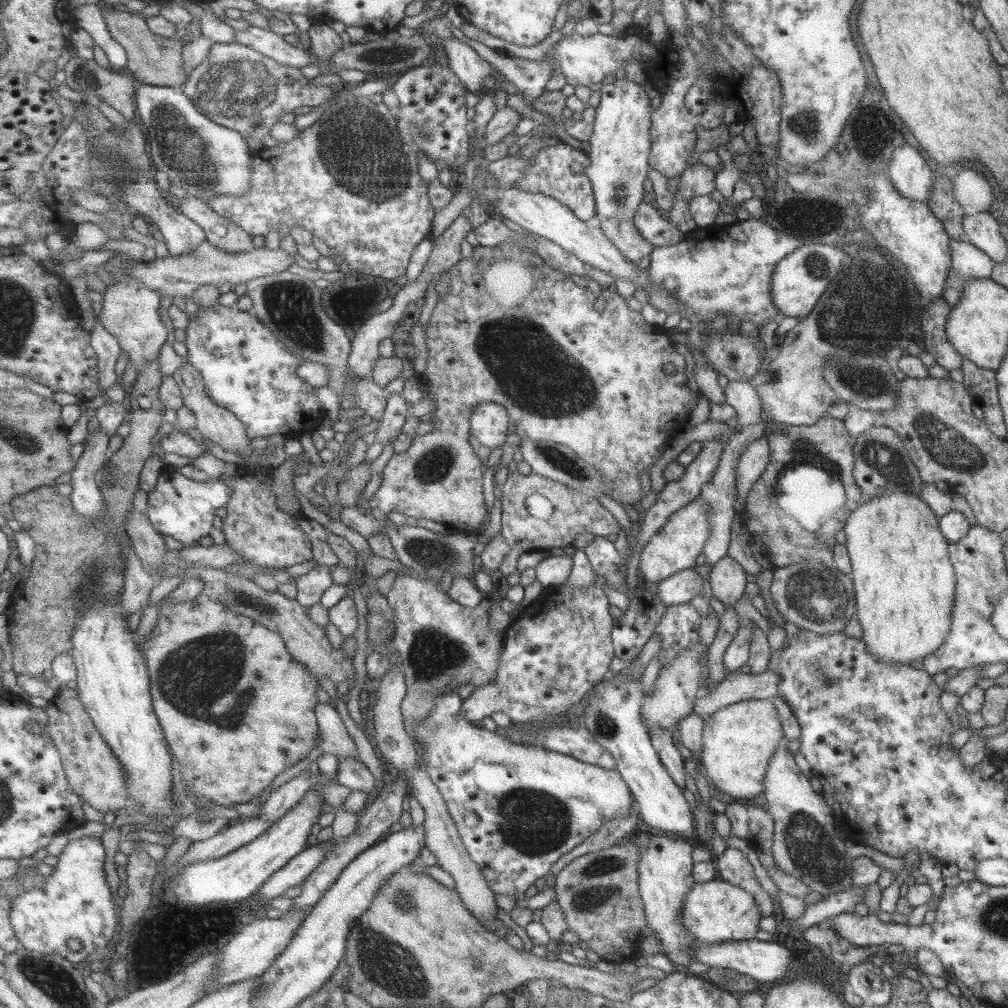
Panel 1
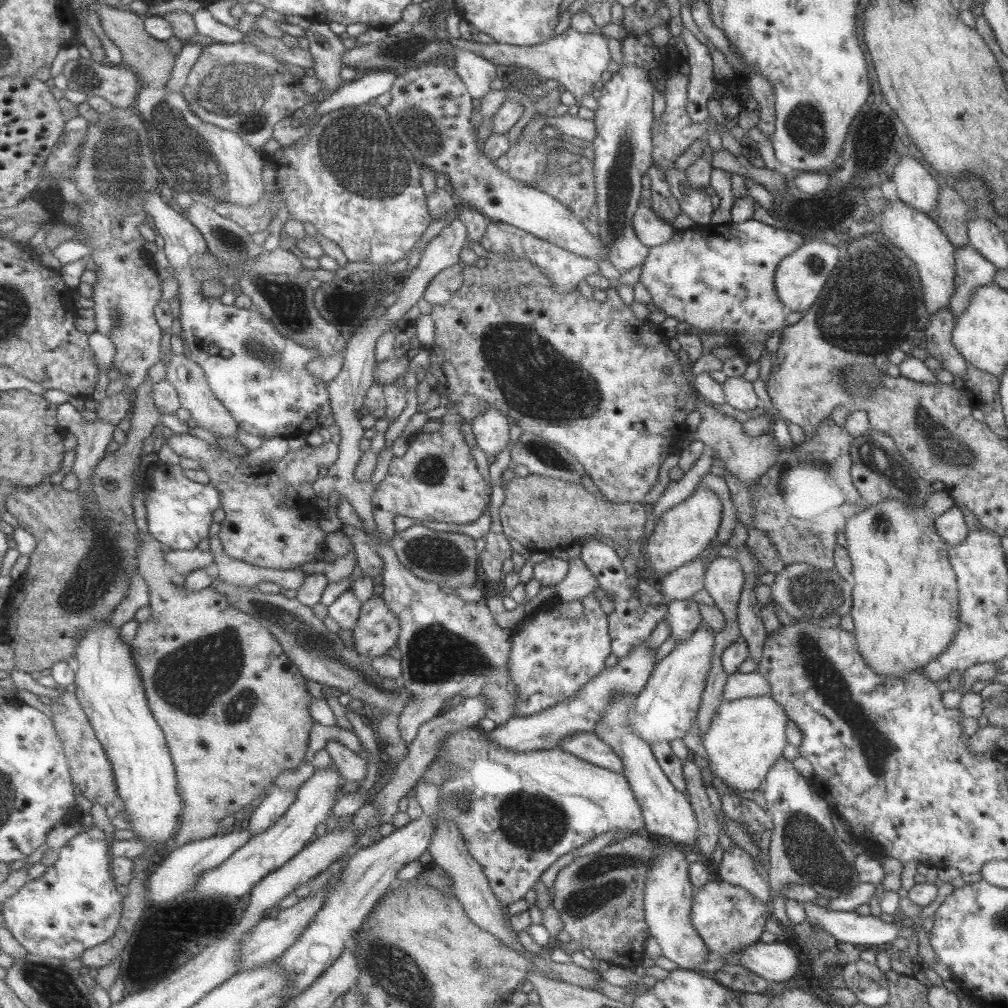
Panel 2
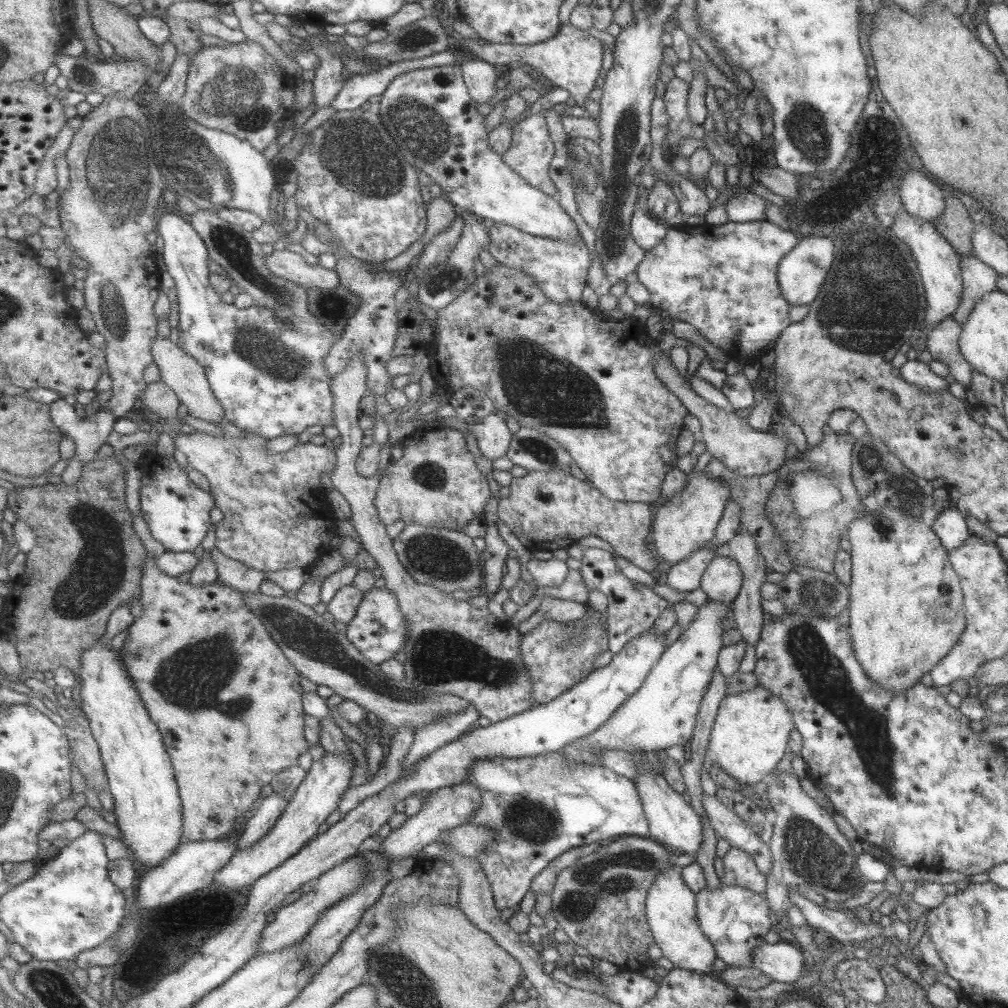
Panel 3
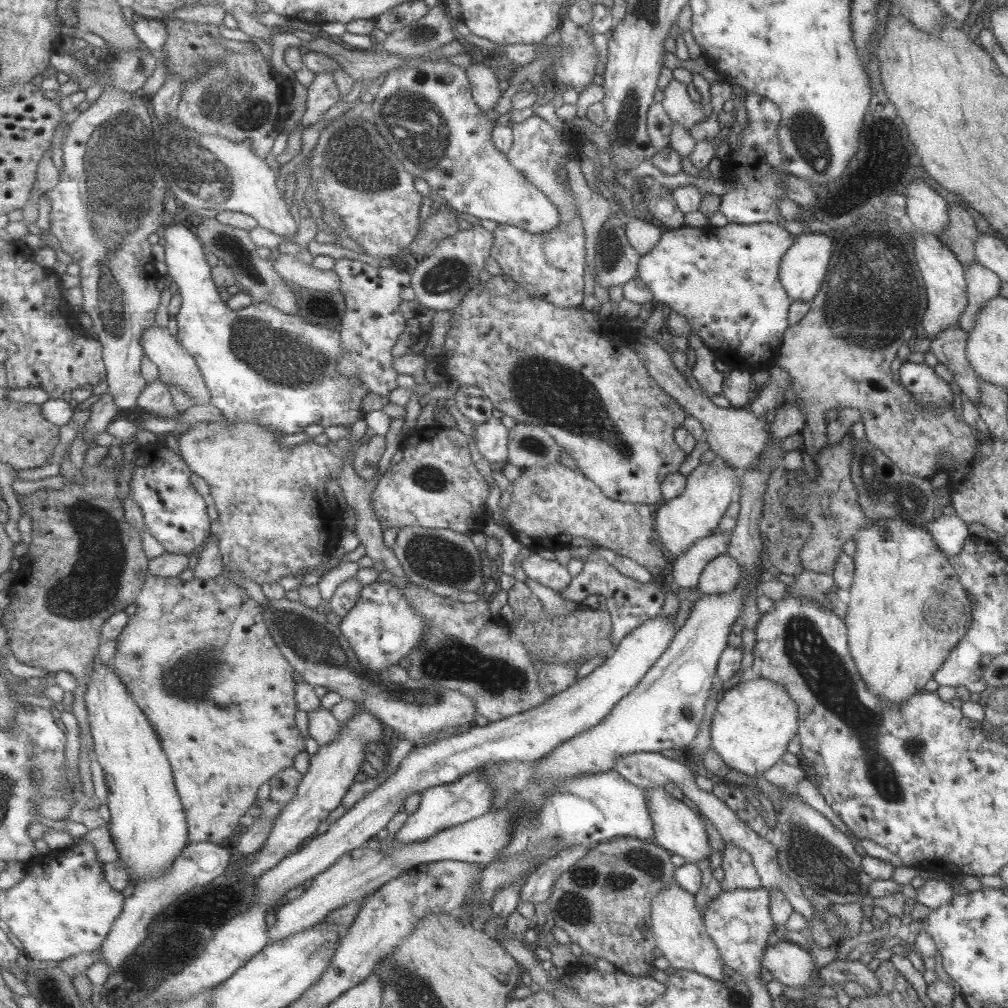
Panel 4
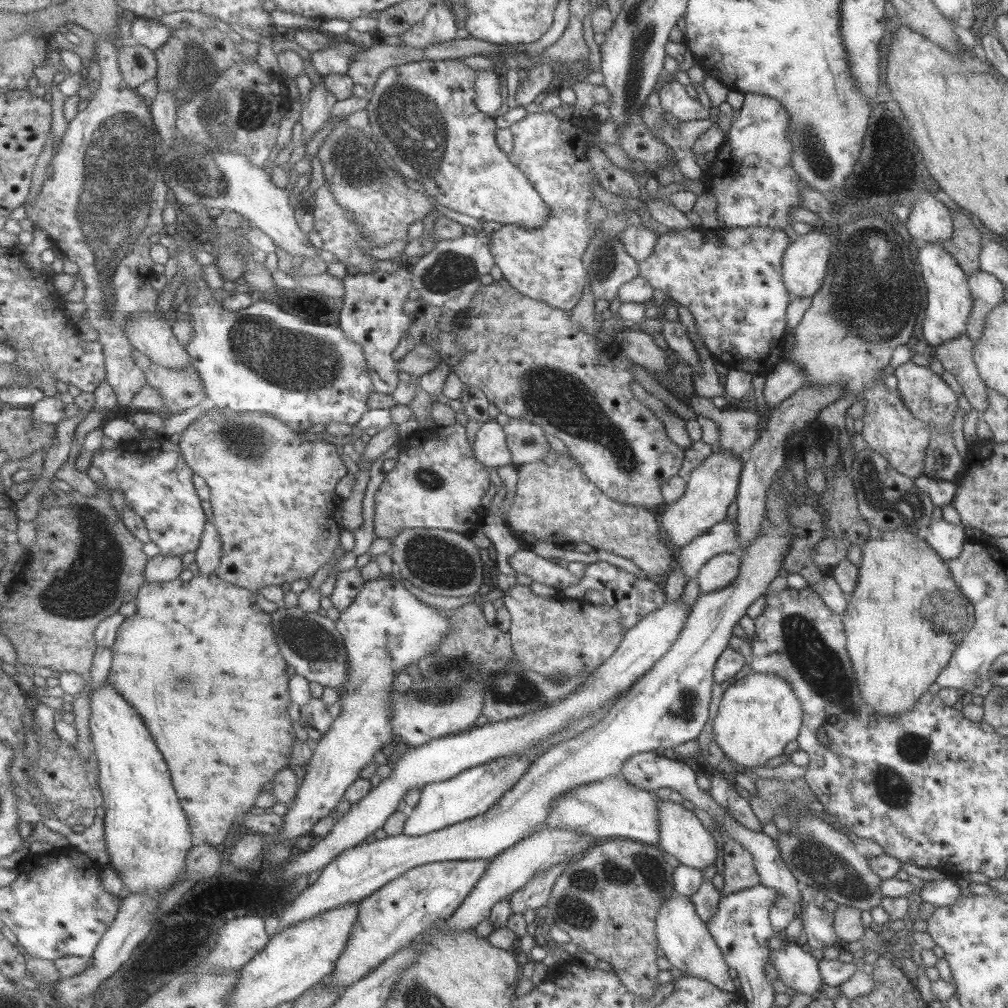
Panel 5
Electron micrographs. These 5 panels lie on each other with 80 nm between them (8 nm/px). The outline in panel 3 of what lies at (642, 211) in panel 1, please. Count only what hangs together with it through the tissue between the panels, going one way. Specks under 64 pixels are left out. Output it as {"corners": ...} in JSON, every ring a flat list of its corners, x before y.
{"corners":[[636,208,630,220,630,233,637,244,643,251,653,249,657,246,668,230,668,226,655,220,650,216,646,216,642,210]]}

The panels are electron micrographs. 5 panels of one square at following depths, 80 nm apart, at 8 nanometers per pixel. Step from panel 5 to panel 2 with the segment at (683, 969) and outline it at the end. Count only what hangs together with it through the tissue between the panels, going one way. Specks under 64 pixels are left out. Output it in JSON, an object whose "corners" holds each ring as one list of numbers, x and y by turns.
{"corners":[[681,844,675,846,659,845,659,849,656,851,656,856,652,860,652,865,648,868,645,884,644,884,644,921,648,926,648,932,651,937,657,941,662,956,674,962,679,969,685,971,699,971,699,966,702,962,710,958,710,952,705,944,701,942,699,936,697,936,696,930,693,928,691,922,691,905,693,895,696,893,696,889,690,883,688,875,688,864,684,859,688,849]]}

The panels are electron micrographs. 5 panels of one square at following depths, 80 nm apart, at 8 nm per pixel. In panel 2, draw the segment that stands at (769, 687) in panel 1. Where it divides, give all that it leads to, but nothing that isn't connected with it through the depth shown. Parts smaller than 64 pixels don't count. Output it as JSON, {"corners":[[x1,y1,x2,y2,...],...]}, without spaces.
{"corners":[[736,671,727,676,723,693,721,693,721,702,755,696,769,696,767,679,761,677,756,671,749,674]]}

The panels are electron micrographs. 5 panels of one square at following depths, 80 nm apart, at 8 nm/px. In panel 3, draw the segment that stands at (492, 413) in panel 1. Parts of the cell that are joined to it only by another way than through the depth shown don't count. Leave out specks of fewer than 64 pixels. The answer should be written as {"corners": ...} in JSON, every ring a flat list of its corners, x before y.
{"corners":[[497,413,473,426,471,438,477,442,483,456,491,461,507,456,514,432,509,433,507,422]]}

